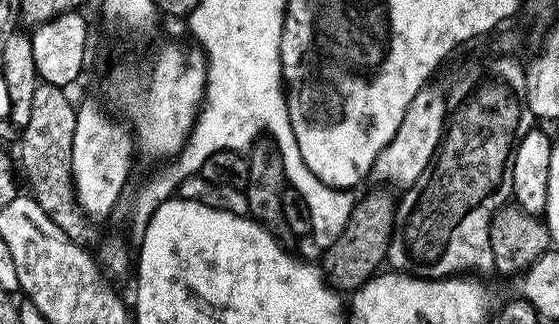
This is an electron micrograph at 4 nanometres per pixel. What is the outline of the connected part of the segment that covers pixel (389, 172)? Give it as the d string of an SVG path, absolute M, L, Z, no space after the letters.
M425 87L413 95L413 103L409 103L405 119L401 119L401 127L397 127L391 141L377 155L371 167L370 176L376 177L384 186L396 185L399 191L405 191L419 178L421 171L429 167L435 152L439 150L439 141L443 137L449 114L444 90L431 88Z

